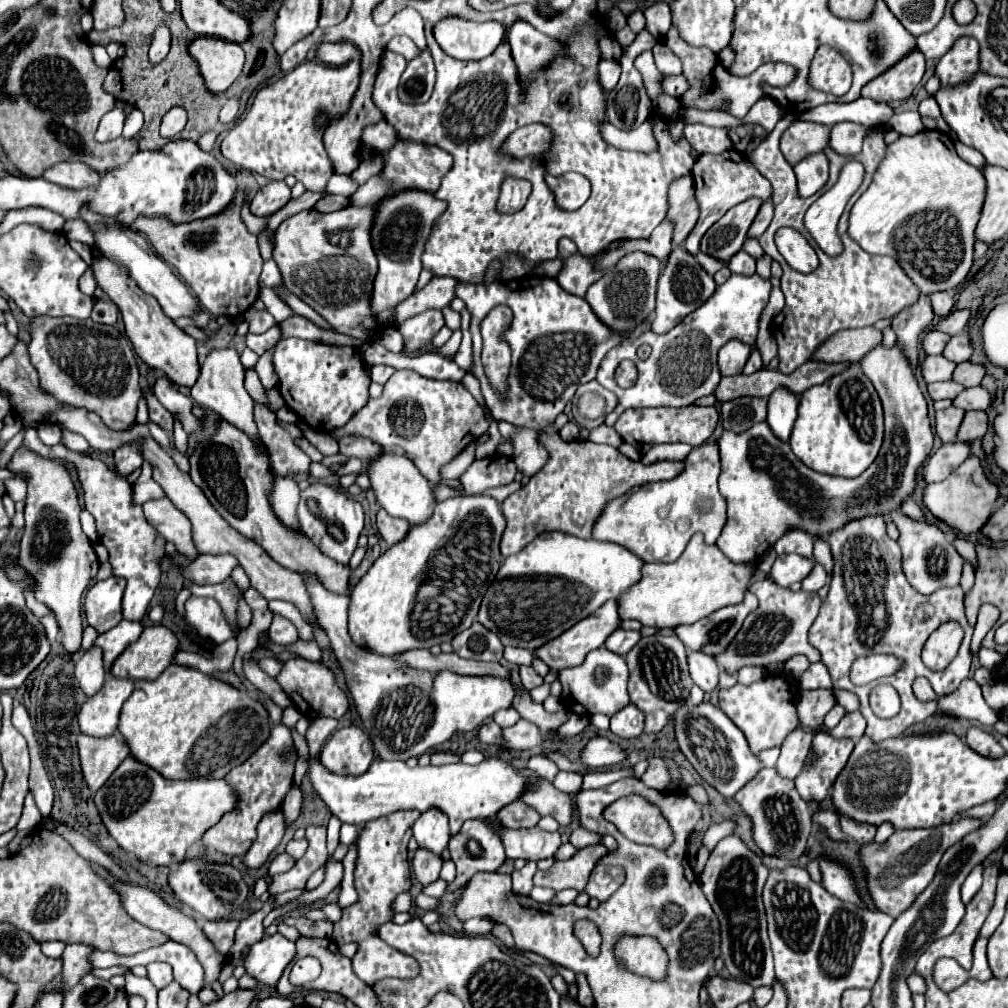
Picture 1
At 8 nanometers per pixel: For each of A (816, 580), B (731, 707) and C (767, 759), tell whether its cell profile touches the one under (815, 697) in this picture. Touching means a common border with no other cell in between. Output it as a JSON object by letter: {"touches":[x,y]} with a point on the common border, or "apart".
{"A":"apart","B":{"touches":[795,708]},"C":"apart"}

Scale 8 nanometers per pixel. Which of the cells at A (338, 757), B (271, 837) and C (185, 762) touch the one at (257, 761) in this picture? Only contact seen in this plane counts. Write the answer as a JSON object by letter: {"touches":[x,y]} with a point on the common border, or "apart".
{"A":"apart","B":{"touches":[256,830]},"C":{"touches":[251,755]}}

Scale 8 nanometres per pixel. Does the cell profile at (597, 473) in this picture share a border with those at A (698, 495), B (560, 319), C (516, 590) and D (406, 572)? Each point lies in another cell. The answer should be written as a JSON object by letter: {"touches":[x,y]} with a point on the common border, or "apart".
{"A":{"touches":[636,488]},"B":{"touches":[544,424]},"C":{"touches":[546,532]},"D":{"touches":[503,531]}}

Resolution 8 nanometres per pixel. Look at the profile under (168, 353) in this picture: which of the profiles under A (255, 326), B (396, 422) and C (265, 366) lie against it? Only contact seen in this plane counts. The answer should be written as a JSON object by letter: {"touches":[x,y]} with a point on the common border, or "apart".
{"A":"apart","B":"apart","C":"apart"}

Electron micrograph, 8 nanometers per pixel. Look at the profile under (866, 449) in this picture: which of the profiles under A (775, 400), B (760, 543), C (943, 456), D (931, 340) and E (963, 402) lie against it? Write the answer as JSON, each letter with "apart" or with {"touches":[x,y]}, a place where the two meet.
{"A":{"touches":[795,419]},"B":{"touches":[878,452]},"C":"apart","D":"apart","E":"apart"}

